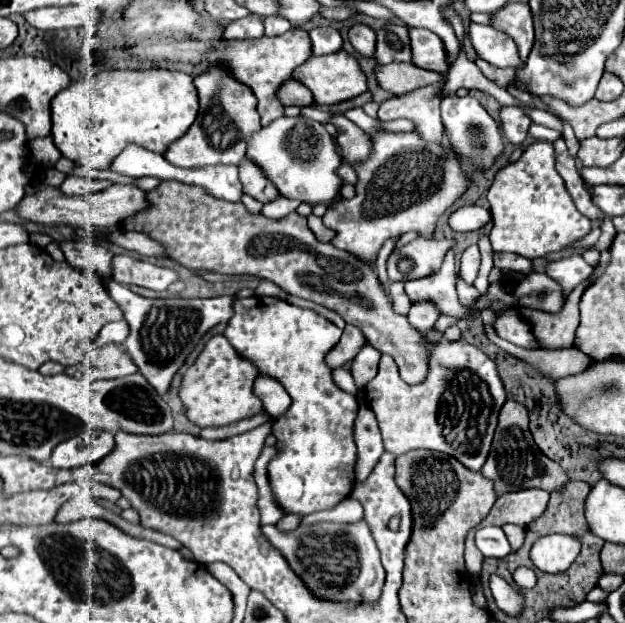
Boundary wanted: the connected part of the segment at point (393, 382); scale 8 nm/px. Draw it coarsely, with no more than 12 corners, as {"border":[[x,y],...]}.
{"border":[[436,341],[420,385],[382,355],[366,401],[384,447],[480,471],[506,393],[496,363]]}

